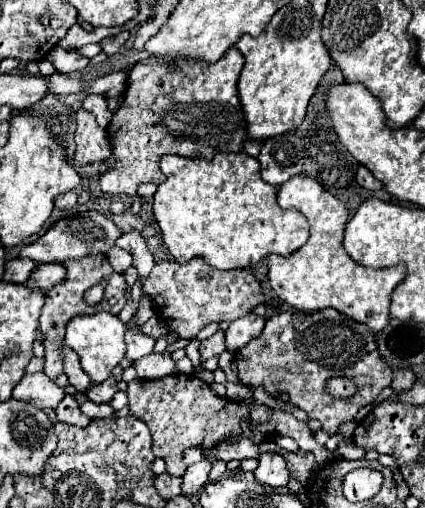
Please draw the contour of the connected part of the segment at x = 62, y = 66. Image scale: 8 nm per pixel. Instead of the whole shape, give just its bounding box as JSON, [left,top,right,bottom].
[48,47,90,73]

